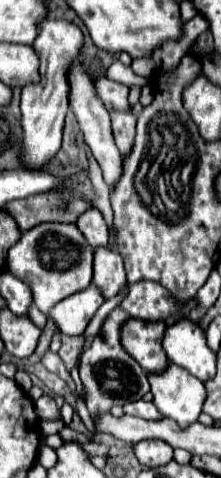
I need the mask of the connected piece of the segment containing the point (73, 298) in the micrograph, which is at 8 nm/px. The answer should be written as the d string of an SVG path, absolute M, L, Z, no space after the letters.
M89 286L85 290L79 290L71 294L69 298L63 298L53 310L49 312L49 318L57 324L57 328L67 336L79 336L85 332L89 320L95 316L99 306L107 298L97 286Z

